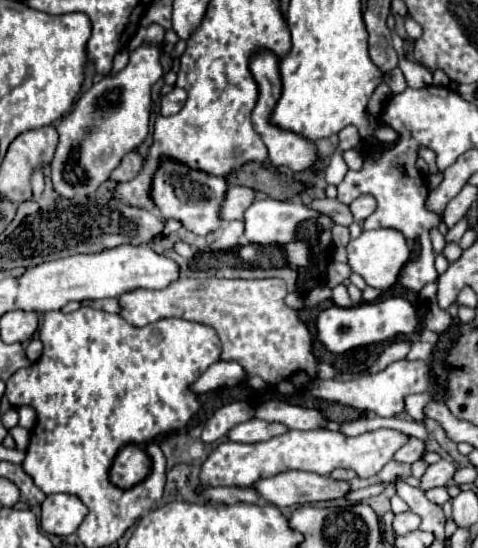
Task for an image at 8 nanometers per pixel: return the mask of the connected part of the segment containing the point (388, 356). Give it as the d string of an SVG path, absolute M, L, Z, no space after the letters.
M394 341L394 343L392 343L390 347L386 347L384 353L378 357L376 367L378 367L378 369L386 369L390 363L404 359L408 351L410 351L410 343L408 343L408 341Z

